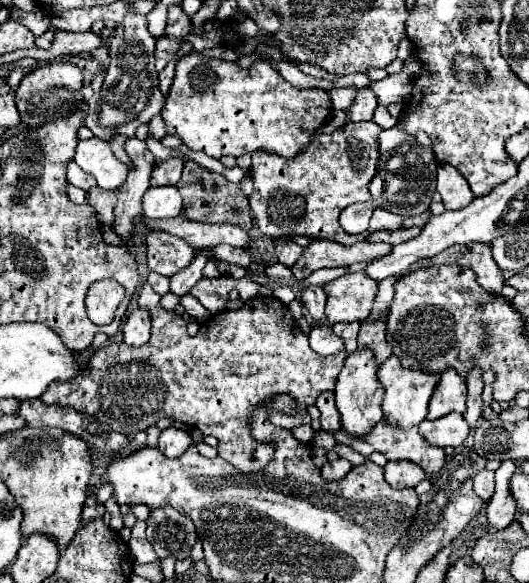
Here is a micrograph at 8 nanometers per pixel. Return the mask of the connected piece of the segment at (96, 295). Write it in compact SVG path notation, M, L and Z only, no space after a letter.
M113 279L95 281L89 287L85 307L87 315L97 325L109 325L115 319L115 311L125 297L125 289Z

